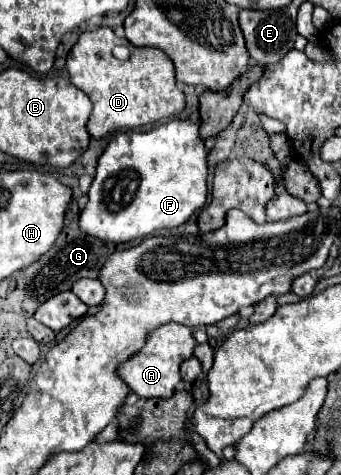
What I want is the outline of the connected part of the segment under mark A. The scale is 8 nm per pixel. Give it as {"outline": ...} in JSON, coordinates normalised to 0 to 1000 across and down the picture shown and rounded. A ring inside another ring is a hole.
{"outline":[[[478,682],[431,703],[431,716],[408,741],[384,749],[384,758],[367,766],[349,766],[343,792],[378,813],[384,825],[396,825],[408,838],[496,838],[513,825],[513,813],[531,804],[525,771],[537,758],[566,749],[572,733],[566,695],[531,682]]]}

